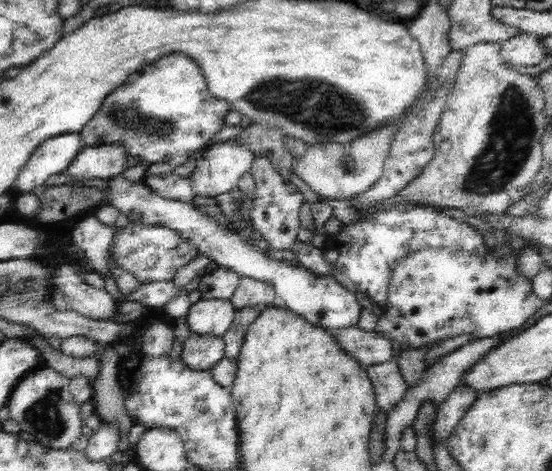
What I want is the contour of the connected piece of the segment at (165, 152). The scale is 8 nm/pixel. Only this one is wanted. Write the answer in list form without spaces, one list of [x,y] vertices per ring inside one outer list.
[[[168,54],[160,60],[144,66],[134,73],[111,94],[108,94],[99,107],[98,113],[80,130],[85,147],[120,145],[132,157],[140,157],[142,163],[167,162],[173,168],[188,161],[196,153],[206,148],[215,134],[226,125],[226,114],[232,104],[224,98],[210,95],[198,63],[186,54]]]

